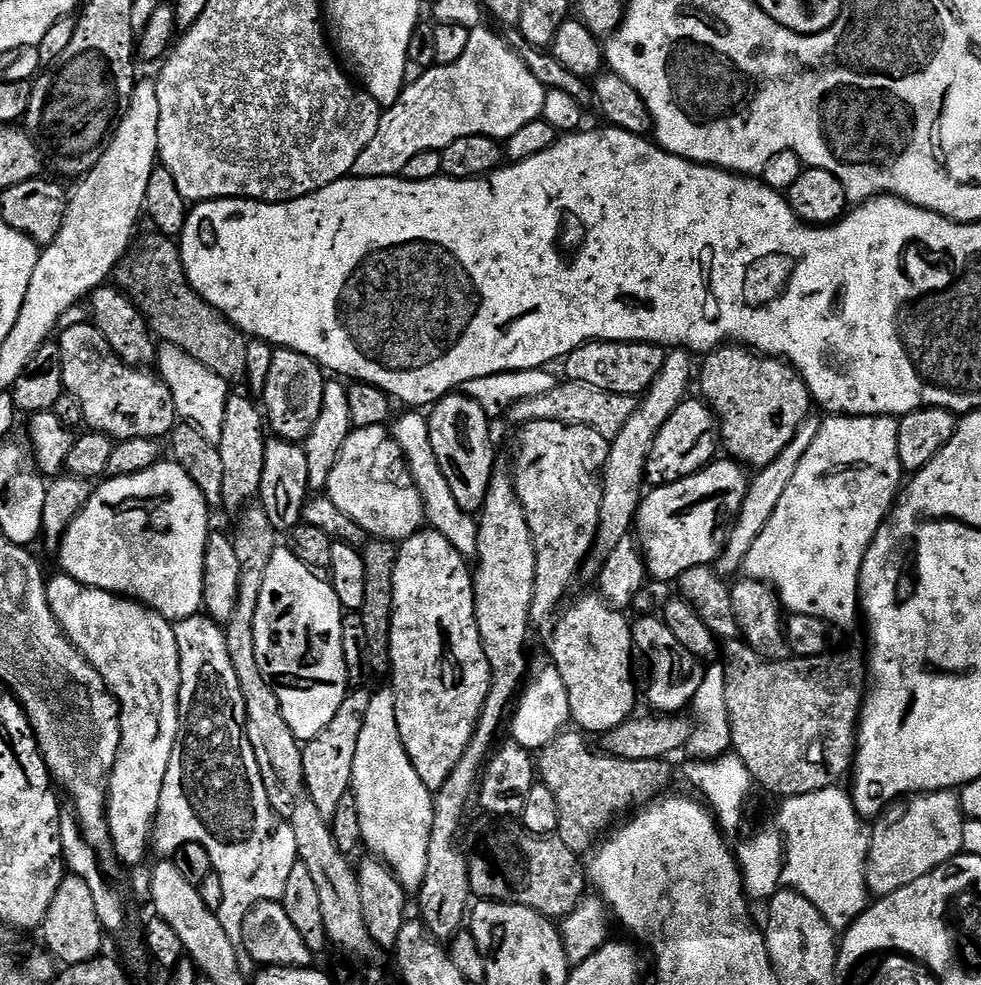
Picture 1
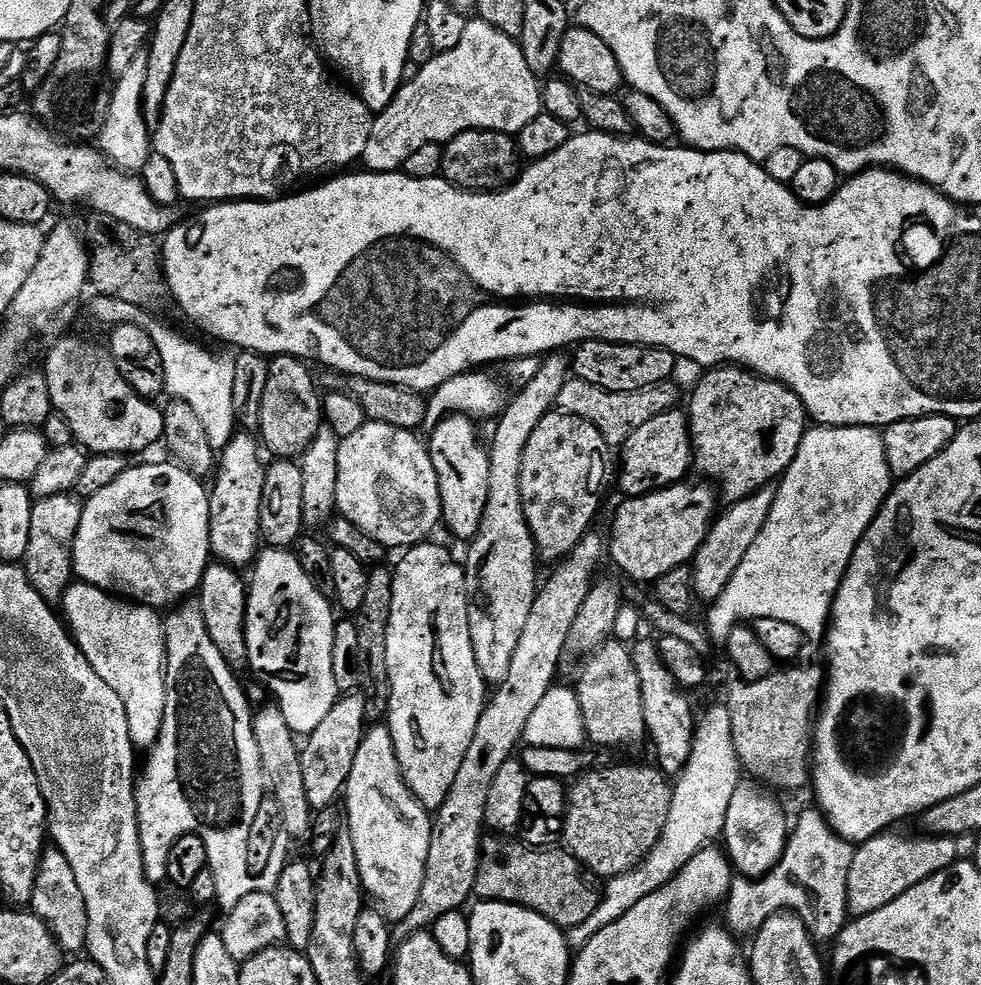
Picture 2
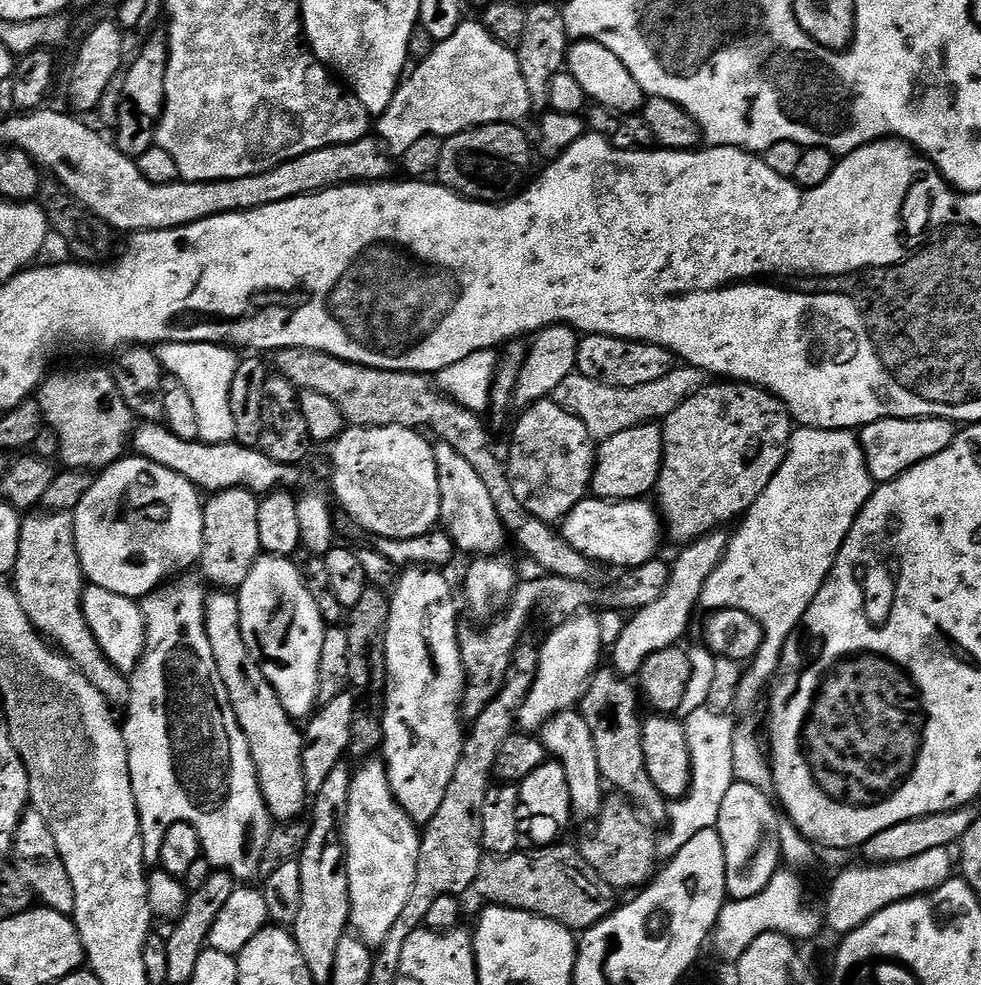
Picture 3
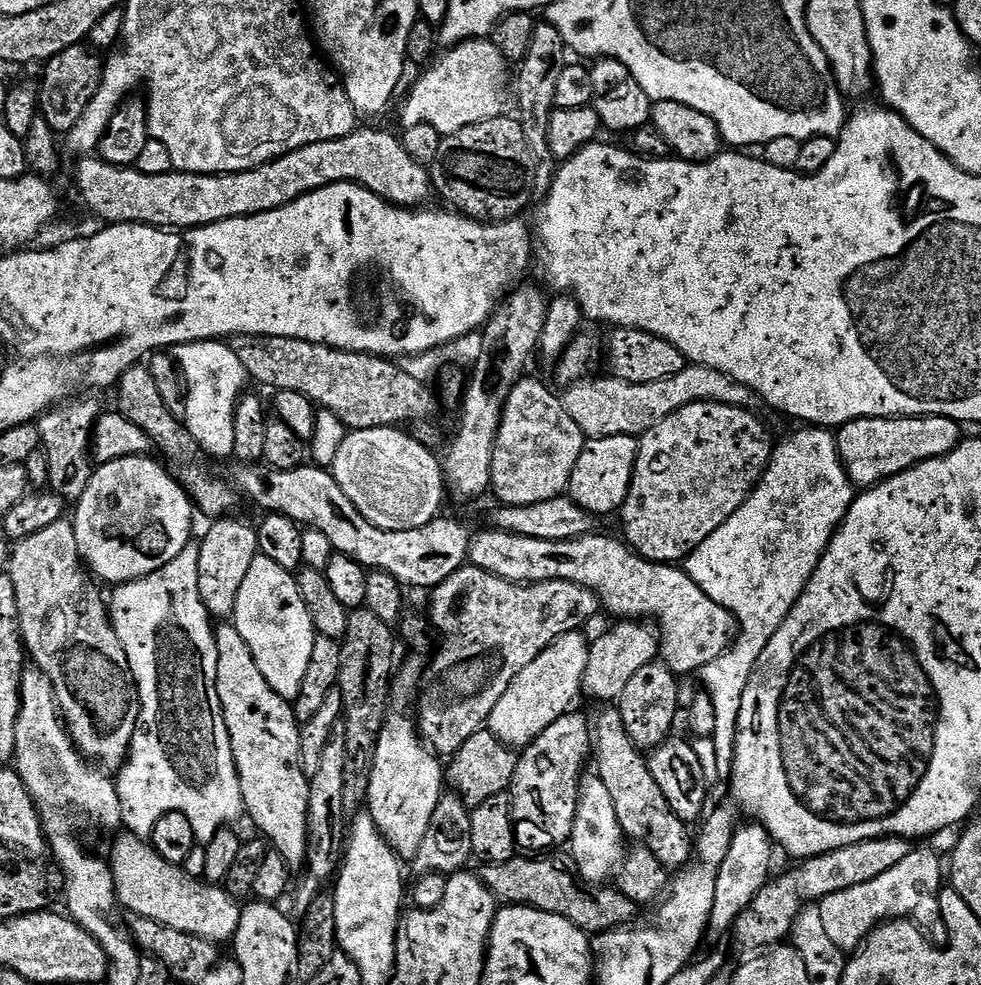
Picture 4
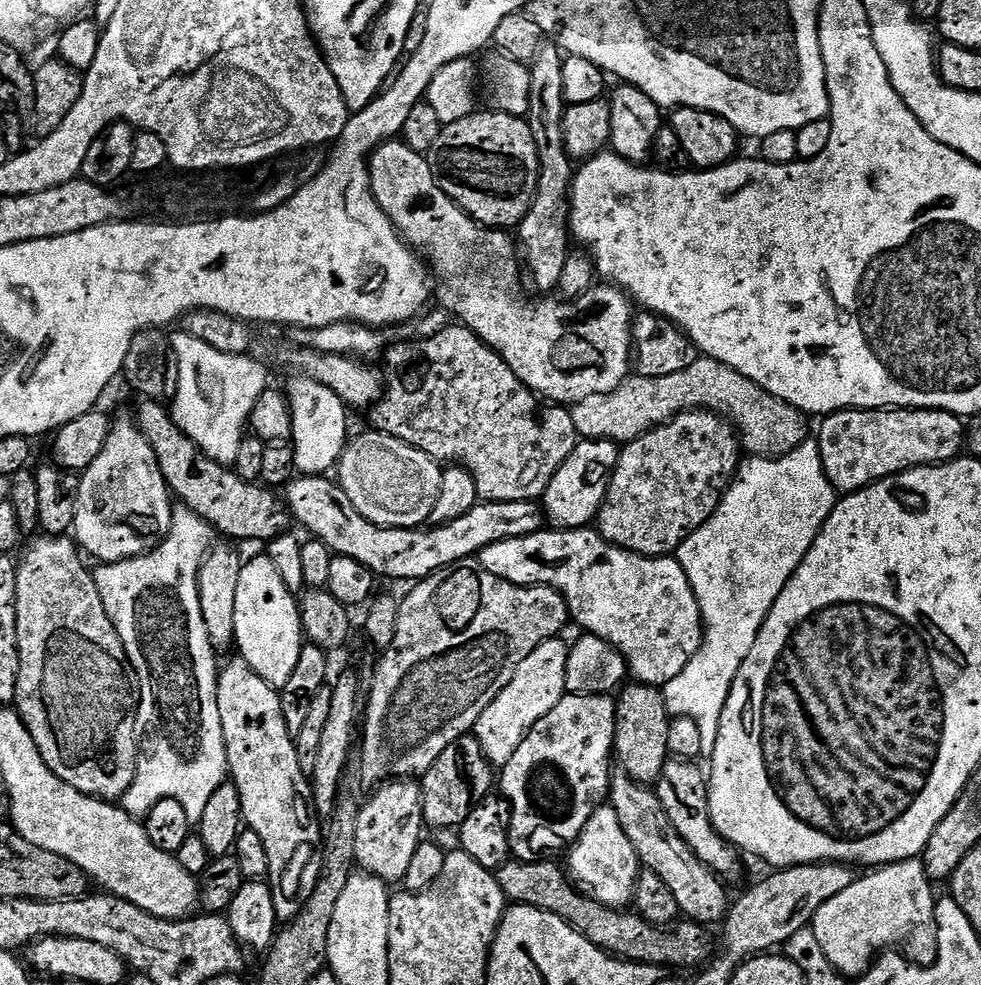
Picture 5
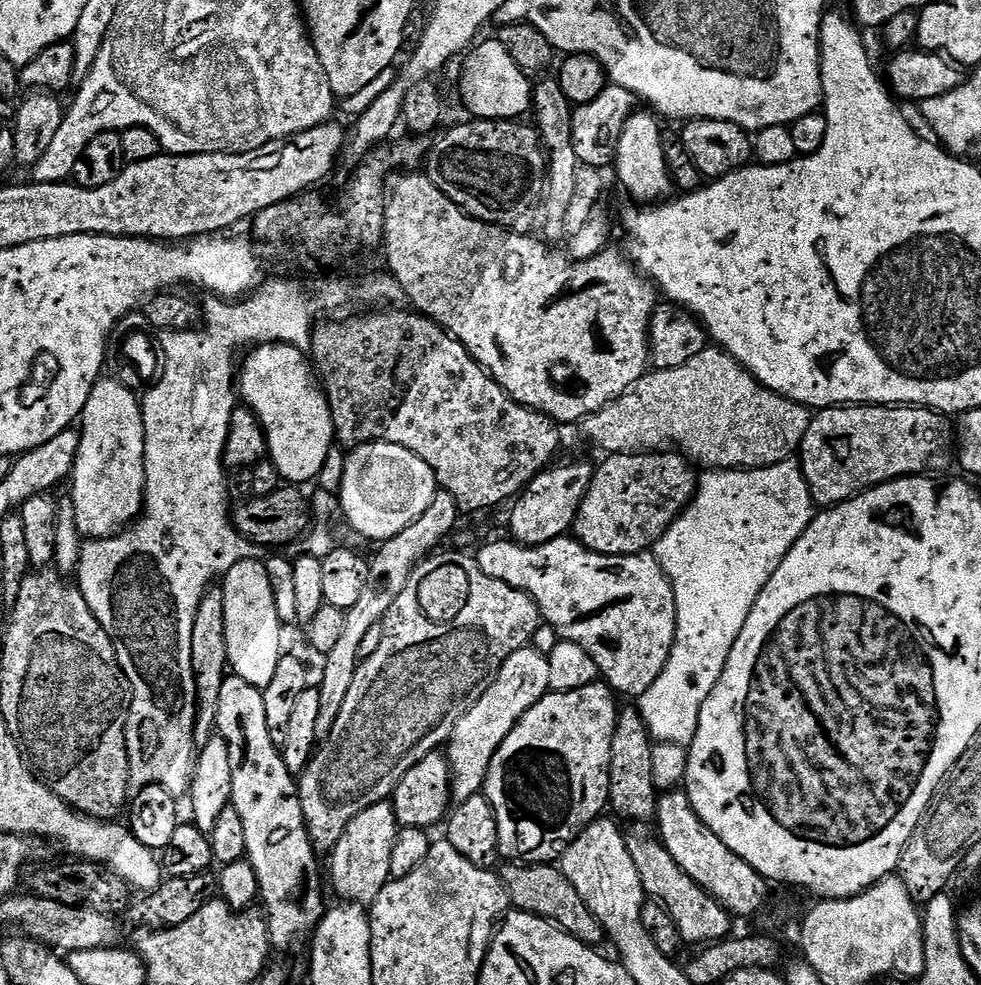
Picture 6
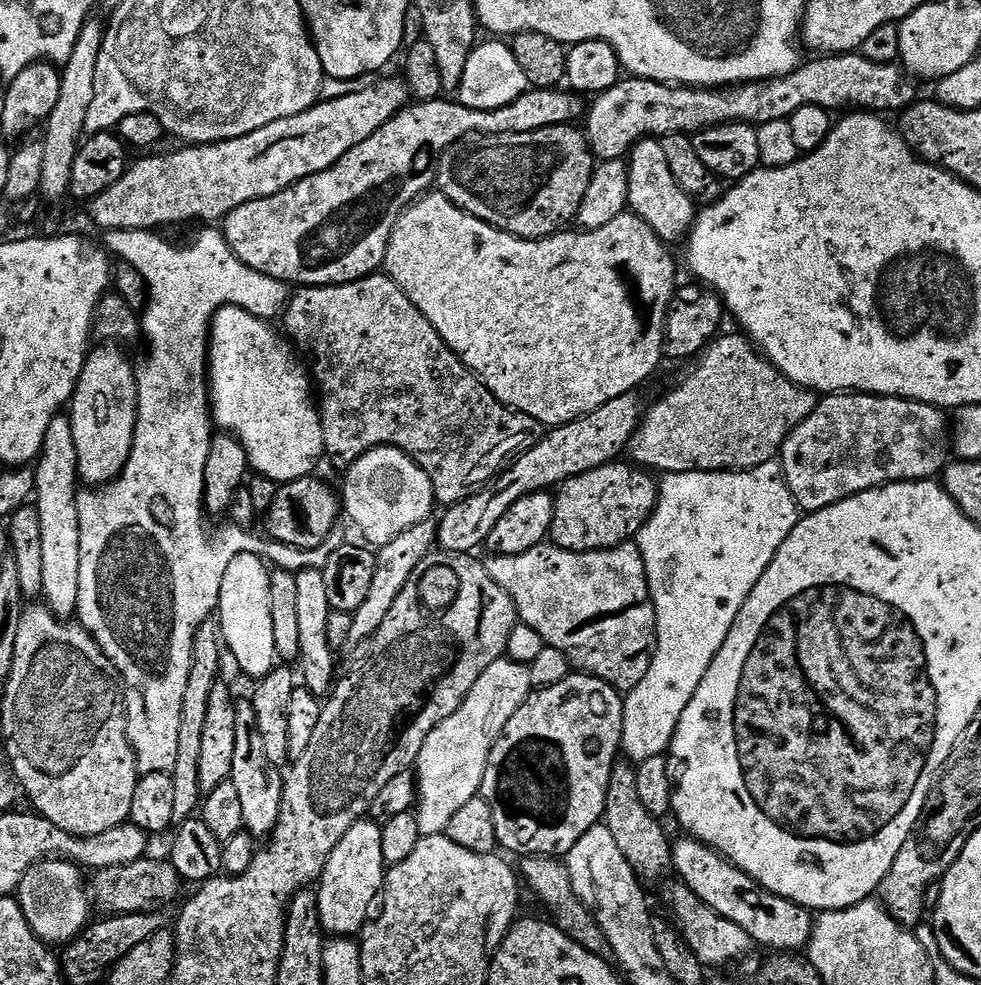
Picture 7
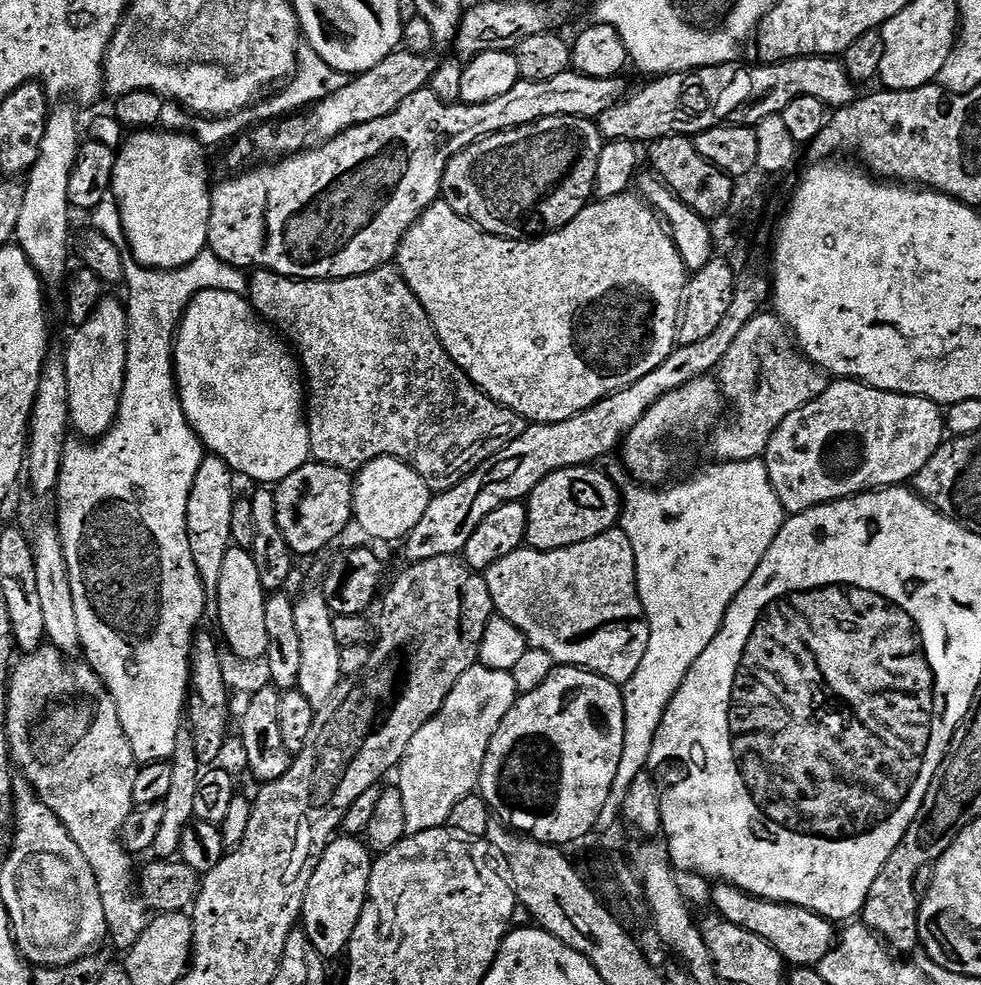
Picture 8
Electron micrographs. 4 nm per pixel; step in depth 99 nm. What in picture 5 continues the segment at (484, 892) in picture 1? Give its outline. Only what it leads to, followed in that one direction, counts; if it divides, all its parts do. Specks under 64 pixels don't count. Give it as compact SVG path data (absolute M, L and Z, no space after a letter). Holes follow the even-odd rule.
M512 858L495 869L494 875L509 901L529 904L542 909L543 912L553 912L566 918L566 922L570 922L570 926L581 932L592 945L613 957L626 958L632 964L636 962L654 966L670 965L674 968L692 968L703 960L706 932L703 925L689 920L676 920L667 928L663 928L640 916L634 903L626 906L606 906L581 891L563 867L560 869L550 861L551 859L541 858L521 862Z

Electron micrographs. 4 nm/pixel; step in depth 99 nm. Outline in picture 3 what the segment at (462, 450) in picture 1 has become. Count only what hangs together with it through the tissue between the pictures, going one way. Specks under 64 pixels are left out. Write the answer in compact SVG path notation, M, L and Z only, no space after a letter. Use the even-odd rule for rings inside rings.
M453 455L452 461L440 468L440 524L448 533L453 545L464 552L473 552L473 557L495 556L501 551L506 533L498 512L483 486L475 468L466 458Z

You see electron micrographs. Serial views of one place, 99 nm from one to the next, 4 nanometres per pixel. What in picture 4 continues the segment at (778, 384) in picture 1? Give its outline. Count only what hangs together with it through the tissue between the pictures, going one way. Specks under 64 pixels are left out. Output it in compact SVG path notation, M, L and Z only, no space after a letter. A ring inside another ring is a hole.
M696 400L693 404L682 406L682 410L662 418L662 422L658 422L639 437L640 449L630 482L630 490L626 494L626 502L620 507L618 513L618 519L624 523L625 537L623 536L623 539L636 555L642 556L654 564L675 565L677 562L687 561L689 554L694 549L702 546L702 542L706 542L706 538L710 538L710 534L714 534L714 530L718 530L718 526L722 526L722 522L726 522L726 518L730 518L730 514L734 514L734 510L738 510L738 506L742 506L748 501L749 494L759 480L764 477L764 472L774 455L774 440L768 437L763 422L752 411L751 407L739 408L733 404L719 404L713 400Z

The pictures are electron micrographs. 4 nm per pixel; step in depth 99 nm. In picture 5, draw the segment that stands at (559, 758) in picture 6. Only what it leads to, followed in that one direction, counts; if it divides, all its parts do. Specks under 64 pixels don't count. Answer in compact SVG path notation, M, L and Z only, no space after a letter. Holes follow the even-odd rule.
M565 694L558 706L546 714L546 718L528 731L518 750L514 750L514 754L502 765L505 782L516 787L516 792L507 793L506 796L510 813L507 823L508 846L515 859L521 862L538 860L552 854L548 852L563 853L571 849L587 820L596 808L605 803L614 775L615 718L616 700L611 695Z

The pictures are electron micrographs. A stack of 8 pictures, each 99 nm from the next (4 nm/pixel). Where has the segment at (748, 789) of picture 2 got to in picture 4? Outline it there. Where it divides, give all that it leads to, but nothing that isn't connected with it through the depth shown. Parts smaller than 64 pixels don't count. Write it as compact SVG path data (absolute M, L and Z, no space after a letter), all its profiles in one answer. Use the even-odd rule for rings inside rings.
M759 826L737 827L733 831L730 850L727 851L726 859L719 867L718 880L715 883L714 902L711 904L708 931L704 939L706 944L719 945L722 936L731 931L737 918L768 883L772 874L770 873L772 848L774 849L772 837Z

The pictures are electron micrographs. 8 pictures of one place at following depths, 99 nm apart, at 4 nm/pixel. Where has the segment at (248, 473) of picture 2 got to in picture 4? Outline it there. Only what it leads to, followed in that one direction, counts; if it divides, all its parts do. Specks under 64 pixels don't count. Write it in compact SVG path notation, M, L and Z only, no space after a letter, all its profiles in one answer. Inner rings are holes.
M220 518L208 528L208 533L204 536L204 541L199 541L200 557L198 558L198 590L202 594L202 602L206 606L209 617L224 616L220 618L228 618L236 611L236 603L238 602L238 590L242 590L242 582L249 572L250 566L254 562L254 558L258 555L259 538L257 529L250 526L244 520L236 520L237 518Z

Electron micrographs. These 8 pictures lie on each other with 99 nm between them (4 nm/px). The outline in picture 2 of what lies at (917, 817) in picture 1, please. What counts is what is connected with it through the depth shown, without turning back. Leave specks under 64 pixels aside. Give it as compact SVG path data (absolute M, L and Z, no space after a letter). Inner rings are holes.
M881 834L879 836L875 836L874 838L870 838L869 840L864 841L863 844L859 845L853 851L852 854L852 865L850 866L850 878L846 882L846 894L848 895L848 911L851 913L853 917L865 916L866 914L870 914L874 910L882 910L882 906L886 906L887 904L895 904L899 901L900 896L902 894L906 894L910 889L914 886L918 886L918 882L922 882L926 878L930 878L934 874L938 874L942 870L946 870L952 864L955 864L957 861L957 856L955 852L955 844L956 841L953 837L950 836L929 836L927 834L920 834L920 837L917 840L907 840L904 836L888 836L892 834Z

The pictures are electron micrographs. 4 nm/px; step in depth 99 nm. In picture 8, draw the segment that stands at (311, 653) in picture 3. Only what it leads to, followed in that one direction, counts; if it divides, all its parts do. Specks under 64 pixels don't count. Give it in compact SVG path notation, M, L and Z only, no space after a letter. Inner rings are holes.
M234 546L226 554L226 559L224 559L222 565L222 578L218 582L218 623L220 623L220 628L224 631L224 640L223 643L226 645L226 648L230 651L233 651L234 654L240 659L248 660L262 660L266 654L266 593L264 587L262 586L261 579L258 578L258 566L254 566L254 558L252 557L251 551L247 547L240 548L240 546Z

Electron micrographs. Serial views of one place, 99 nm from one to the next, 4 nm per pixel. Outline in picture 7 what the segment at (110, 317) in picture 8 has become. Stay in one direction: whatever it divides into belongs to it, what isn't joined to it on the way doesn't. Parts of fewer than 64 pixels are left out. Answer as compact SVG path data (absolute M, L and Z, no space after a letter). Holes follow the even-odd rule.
M107 342L99 346L89 351L70 401L78 470L88 486L109 484L128 465L138 418L137 369L124 357L123 347Z

